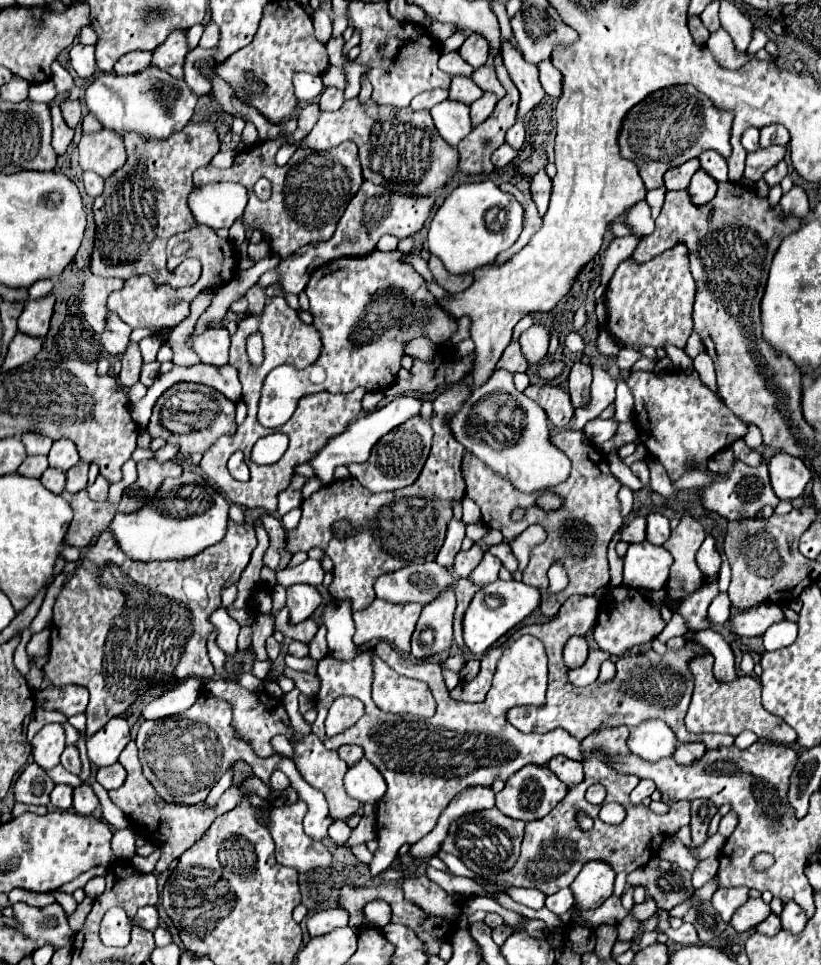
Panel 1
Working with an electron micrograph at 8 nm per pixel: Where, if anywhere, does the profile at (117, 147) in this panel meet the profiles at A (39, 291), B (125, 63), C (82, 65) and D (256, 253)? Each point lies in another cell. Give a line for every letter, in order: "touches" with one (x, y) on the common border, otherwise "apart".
A: apart
B: apart
C: apart
D: apart

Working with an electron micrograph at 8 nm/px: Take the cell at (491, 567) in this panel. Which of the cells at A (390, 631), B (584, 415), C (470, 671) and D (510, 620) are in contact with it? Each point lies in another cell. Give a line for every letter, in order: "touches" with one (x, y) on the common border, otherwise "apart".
A: apart
B: apart
C: apart
D: touches (490, 583)

